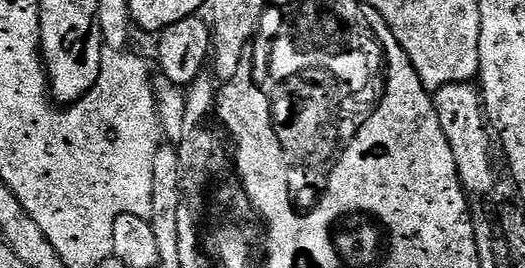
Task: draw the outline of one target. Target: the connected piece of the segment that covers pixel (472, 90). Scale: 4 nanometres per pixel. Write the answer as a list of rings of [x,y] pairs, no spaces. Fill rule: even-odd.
[[[471,82],[445,84],[439,90],[434,91],[433,101],[437,120],[441,120],[441,132],[445,132],[445,140],[449,140],[449,148],[453,148],[453,160],[457,163],[457,176],[461,180],[464,190],[467,191],[468,195],[475,197],[476,194],[479,198],[485,197],[495,186],[495,166],[491,163],[493,138],[489,133],[488,123],[485,121],[480,91]]]

